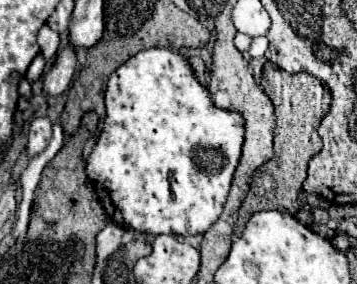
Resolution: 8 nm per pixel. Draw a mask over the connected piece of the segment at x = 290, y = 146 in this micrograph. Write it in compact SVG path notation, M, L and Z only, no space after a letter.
M265 66L263 68L263 80L261 80L263 92L271 98L275 106L275 156L267 160L251 180L251 192L243 200L239 208L239 218L235 224L235 236L243 234L243 228L251 214L261 212L261 210L279 210L279 212L289 212L295 214L299 204L297 196L301 192L301 186L307 178L307 164L309 160L321 150L321 138L317 133L319 122L323 118L323 86L321 82L305 72L299 74L289 74L285 70L279 70L275 74L275 66Z

